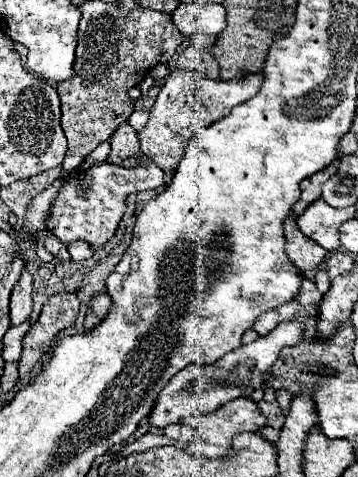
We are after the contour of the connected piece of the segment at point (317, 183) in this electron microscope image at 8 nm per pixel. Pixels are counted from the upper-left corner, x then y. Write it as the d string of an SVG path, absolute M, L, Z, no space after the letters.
M330 164L328 168L320 170L318 174L312 174L312 178L306 178L306 180L300 182L302 198L300 198L300 200L294 204L294 208L292 208L294 216L302 214L302 212L304 212L304 210L314 202L314 200L320 198L320 194L322 194L322 184L324 184L330 176L334 176L336 170L338 170L338 166L336 166L336 164Z

